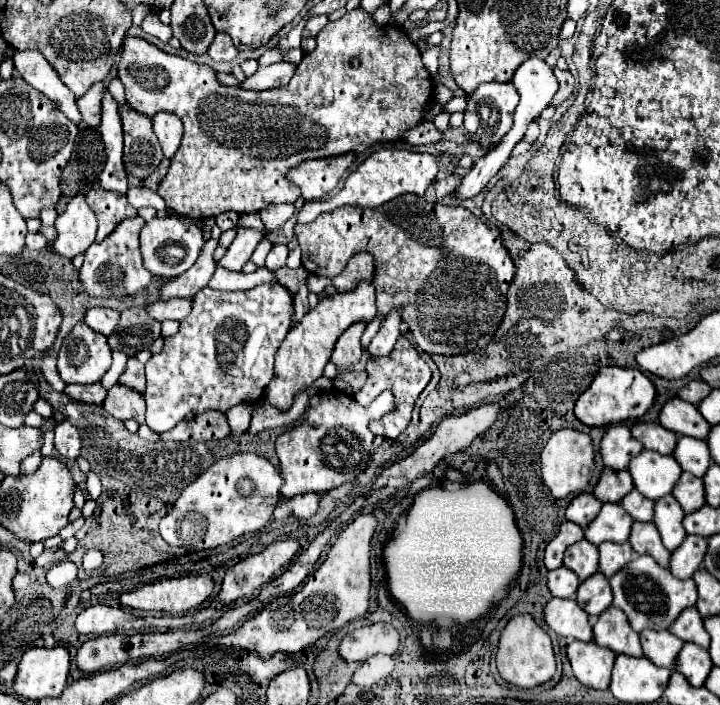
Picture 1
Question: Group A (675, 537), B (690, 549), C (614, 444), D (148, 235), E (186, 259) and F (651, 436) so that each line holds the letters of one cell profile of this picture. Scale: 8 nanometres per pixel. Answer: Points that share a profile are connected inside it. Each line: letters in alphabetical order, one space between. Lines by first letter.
A
B
C
D E
F

